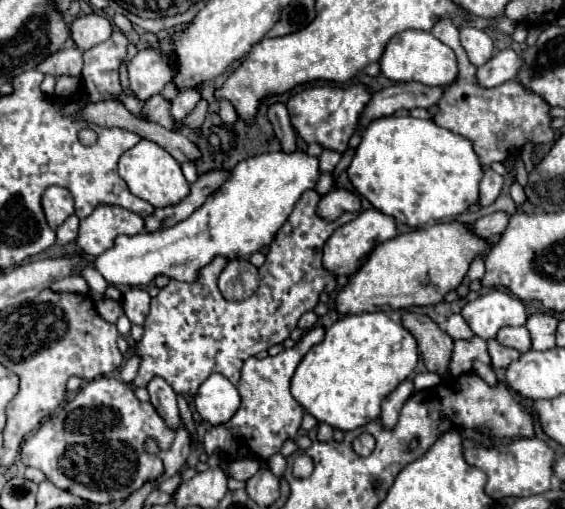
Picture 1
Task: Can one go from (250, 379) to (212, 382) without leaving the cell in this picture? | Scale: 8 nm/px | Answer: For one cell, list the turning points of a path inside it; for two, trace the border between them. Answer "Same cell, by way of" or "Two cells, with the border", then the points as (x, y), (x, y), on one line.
Two cells, with the border (212, 425), (218, 426), (228, 422), (239, 409), (241, 397), (236, 385)

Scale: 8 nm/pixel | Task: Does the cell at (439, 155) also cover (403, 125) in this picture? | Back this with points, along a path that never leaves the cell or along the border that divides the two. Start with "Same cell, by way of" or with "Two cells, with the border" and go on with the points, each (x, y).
Same cell, by way of (420, 160)

